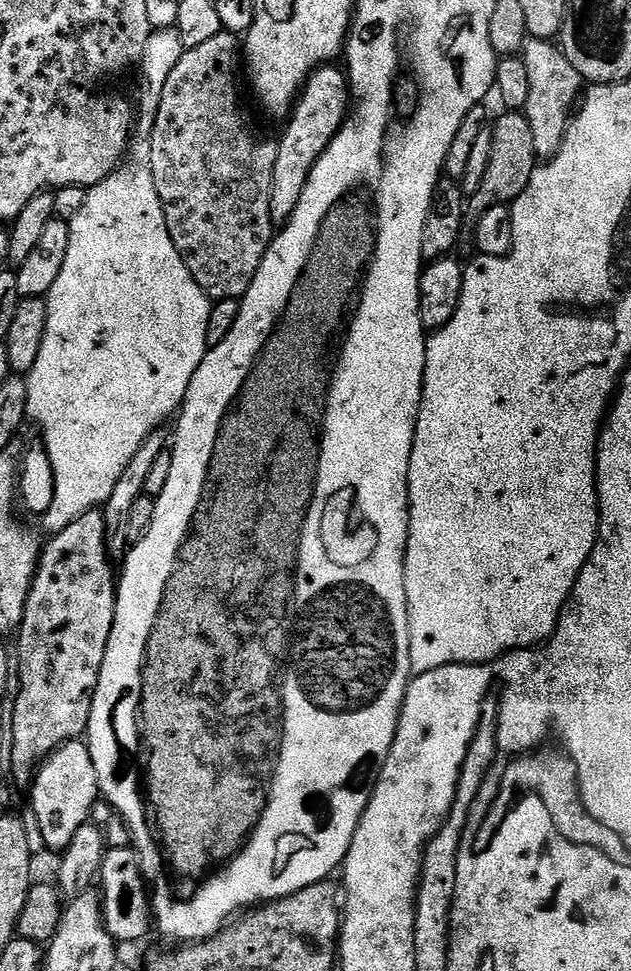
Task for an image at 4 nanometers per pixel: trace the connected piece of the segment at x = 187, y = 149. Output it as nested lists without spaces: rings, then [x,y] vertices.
[[[219,32],[214,34],[202,46],[185,48],[182,58],[178,58],[178,66],[170,70],[170,78],[166,78],[166,87],[162,89],[162,102],[158,102],[158,118],[154,118],[152,134],[147,141],[148,160],[146,166],[152,171],[154,190],[162,202],[162,210],[166,214],[166,230],[170,230],[170,238],[174,238],[174,246],[178,254],[182,254],[182,262],[186,262],[186,270],[198,282],[198,286],[207,294],[209,300],[240,300],[248,293],[248,287],[254,282],[254,274],[258,274],[258,266],[274,239],[274,225],[270,218],[270,190],[274,178],[274,162],[278,162],[277,141],[267,140],[260,132],[255,132],[244,117],[244,108],[240,105],[240,88],[236,85],[236,75],[242,72],[242,44],[234,34]]]

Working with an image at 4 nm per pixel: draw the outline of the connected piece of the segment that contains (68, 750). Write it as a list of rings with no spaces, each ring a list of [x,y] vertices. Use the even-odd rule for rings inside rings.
[[[83,739],[71,740],[52,753],[36,770],[30,785],[32,812],[36,815],[36,828],[48,848],[63,850],[78,834],[84,824],[89,823],[92,807],[100,796],[94,774],[94,762]]]

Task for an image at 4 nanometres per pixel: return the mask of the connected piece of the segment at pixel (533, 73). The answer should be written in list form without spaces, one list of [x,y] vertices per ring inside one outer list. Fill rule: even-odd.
[[[529,39],[524,45],[522,58],[530,74],[530,98],[522,112],[530,122],[530,130],[534,130],[534,150],[537,157],[551,158],[559,151],[564,136],[568,133],[572,103],[575,102],[576,95],[577,100],[581,95],[582,81],[578,70],[570,66],[563,47],[557,46],[553,41]]]

